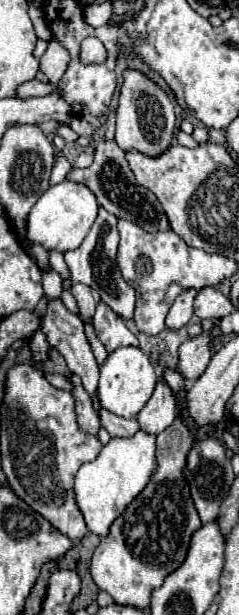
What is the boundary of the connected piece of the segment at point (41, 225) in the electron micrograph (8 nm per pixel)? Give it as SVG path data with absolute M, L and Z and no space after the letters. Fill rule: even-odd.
M66 180L62 184L50 186L28 214L26 240L30 244L42 244L42 248L46 248L48 252L56 250L64 254L68 250L76 250L90 232L90 226L96 220L96 212L98 212L98 202L90 192L90 188L86 188L84 184Z

